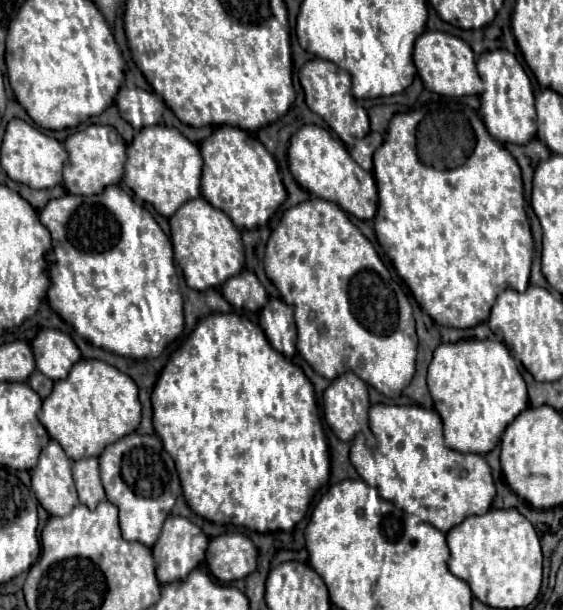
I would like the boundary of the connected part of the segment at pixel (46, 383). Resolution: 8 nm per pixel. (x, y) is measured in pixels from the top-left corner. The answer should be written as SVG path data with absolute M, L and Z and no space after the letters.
M34 371L34 375L30 375L30 379L28 379L28 385L42 397L42 399L46 399L48 395L50 395L50 391L52 391L52 387L54 387L54 383L50 381L50 379L46 379L40 371Z

